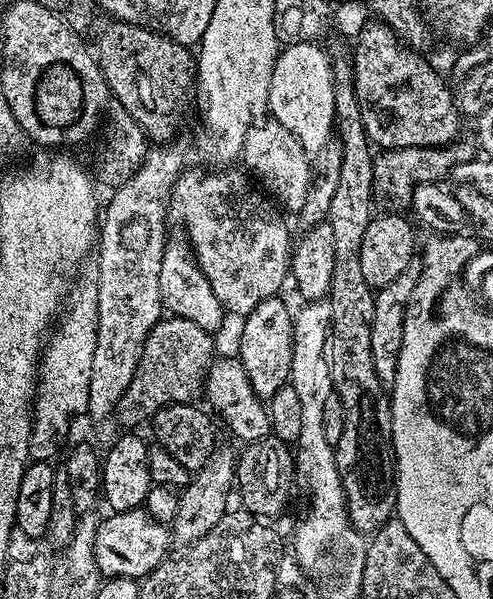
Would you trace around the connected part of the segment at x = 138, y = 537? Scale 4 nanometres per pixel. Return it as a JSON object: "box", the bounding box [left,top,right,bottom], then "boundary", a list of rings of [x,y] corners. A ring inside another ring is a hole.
{"box":[95,508,170,580],"boundary":[[[145,508],[118,510],[108,516],[110,518],[100,519],[95,536],[95,564],[106,579],[140,580],[154,570],[170,553],[170,527],[160,517],[152,518]]]}

